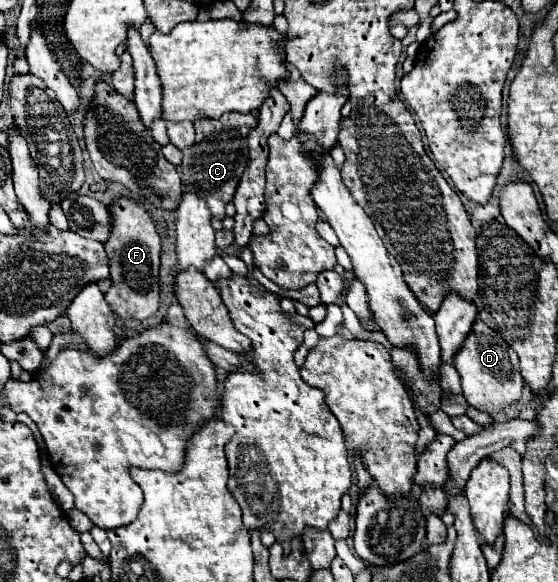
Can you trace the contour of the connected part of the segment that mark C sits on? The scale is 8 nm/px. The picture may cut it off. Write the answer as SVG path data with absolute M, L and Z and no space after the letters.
M224 114L218 120L198 118L194 120L196 142L182 150L182 164L178 166L184 192L192 192L206 200L214 218L222 220L224 206L232 200L234 188L246 168L246 136L250 128L256 126L256 118L252 114Z

